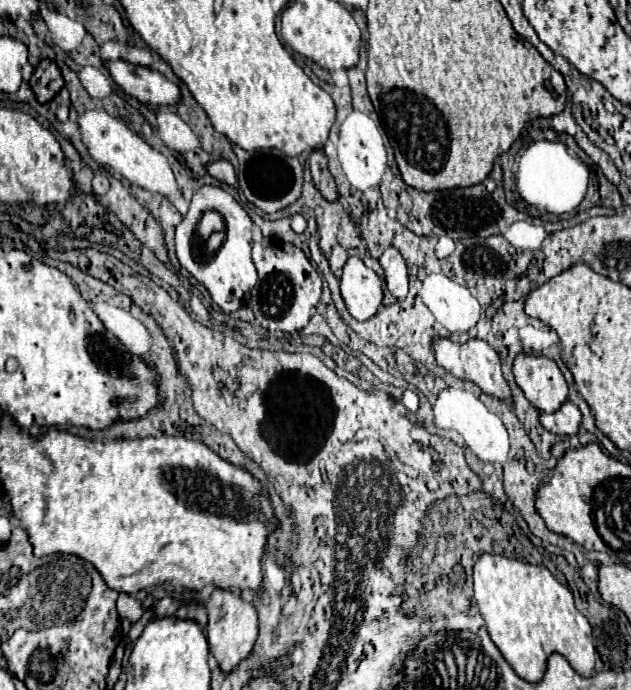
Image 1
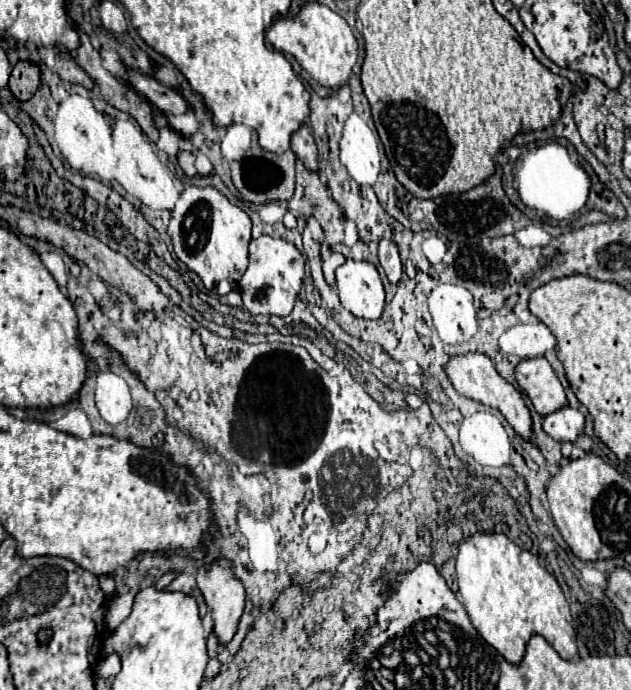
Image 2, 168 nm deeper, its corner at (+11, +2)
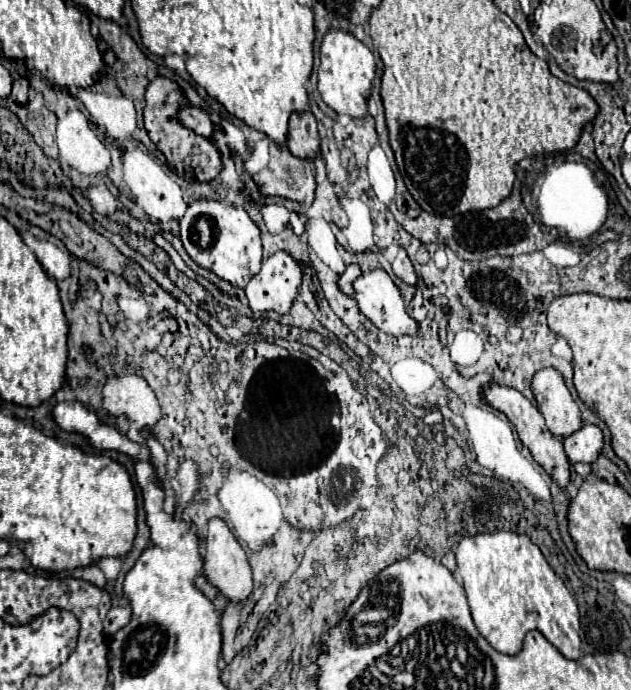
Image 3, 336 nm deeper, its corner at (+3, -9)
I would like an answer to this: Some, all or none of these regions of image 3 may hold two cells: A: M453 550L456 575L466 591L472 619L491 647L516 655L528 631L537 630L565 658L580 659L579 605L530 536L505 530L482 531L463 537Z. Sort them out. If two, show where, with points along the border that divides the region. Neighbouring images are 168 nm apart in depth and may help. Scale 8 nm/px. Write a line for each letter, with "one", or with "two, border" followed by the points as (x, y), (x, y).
A: one

